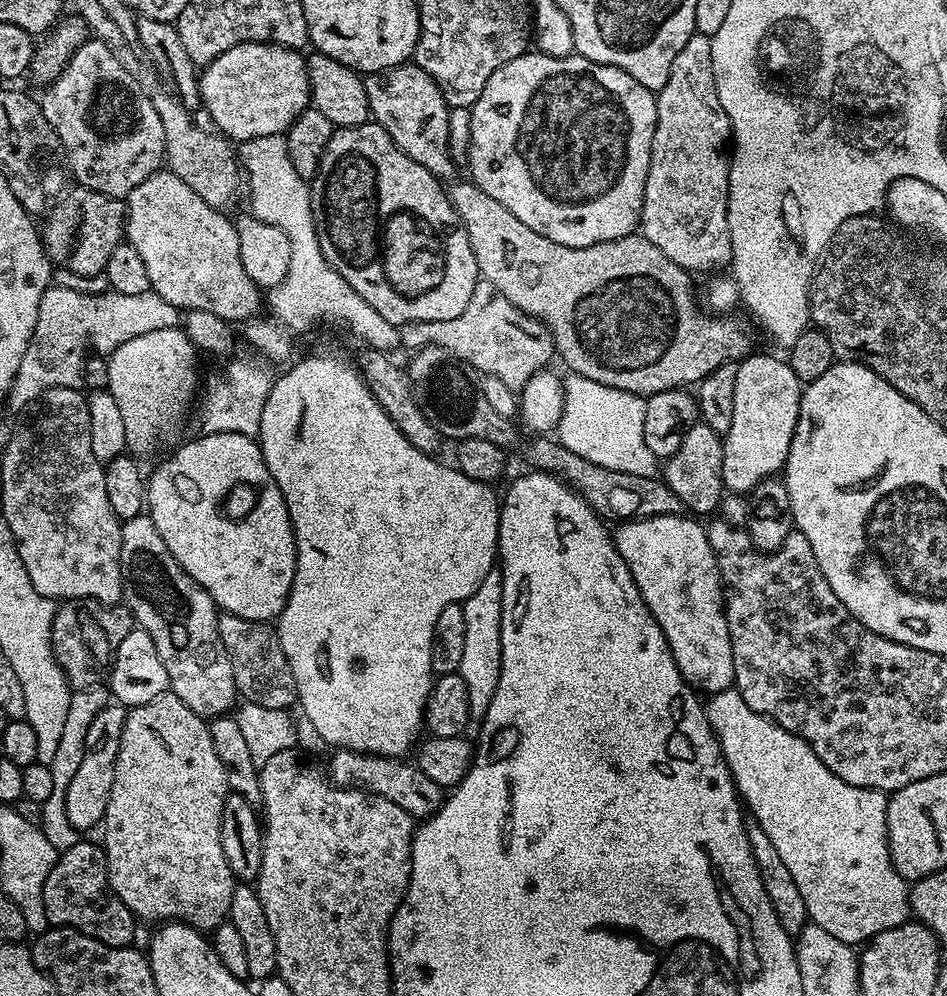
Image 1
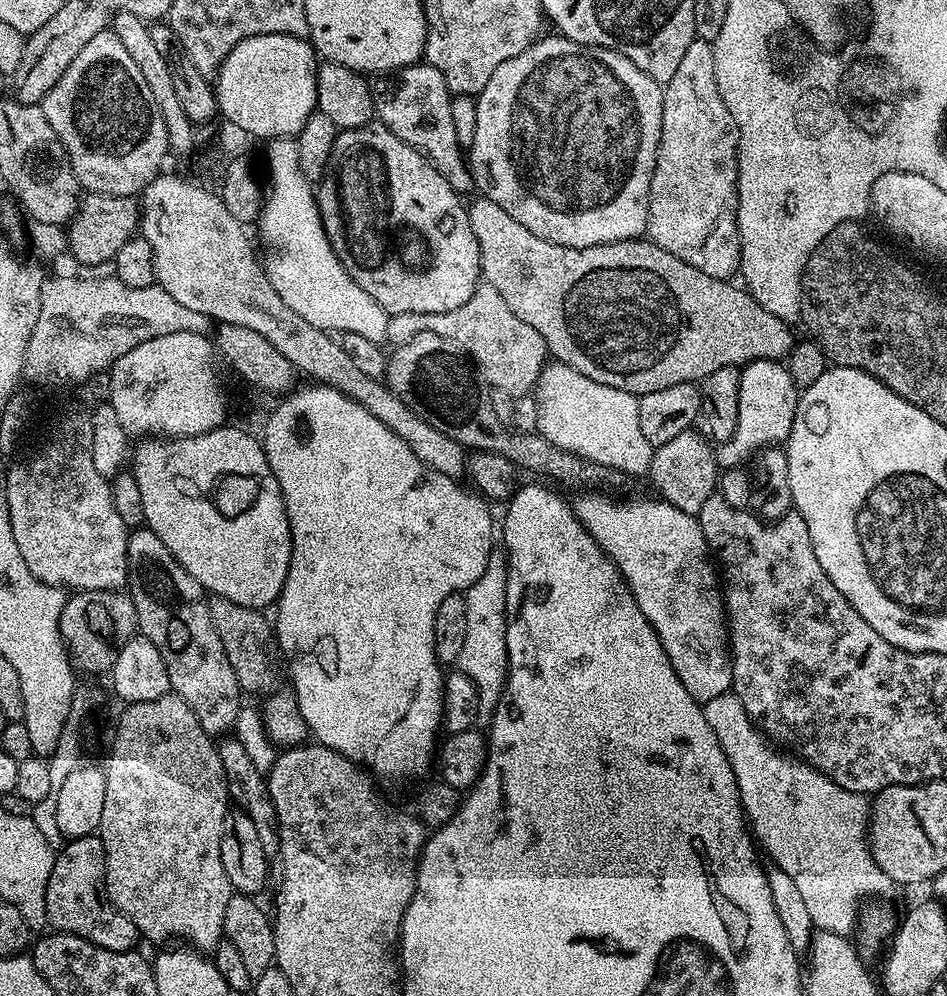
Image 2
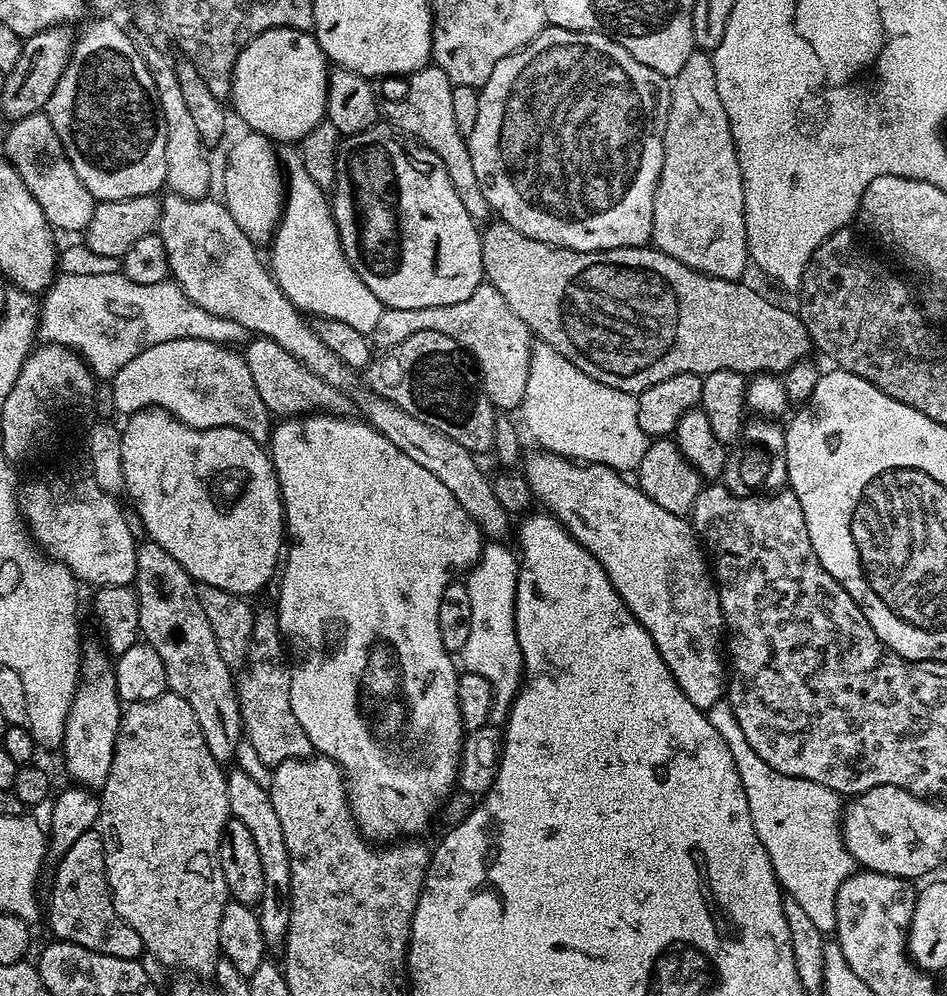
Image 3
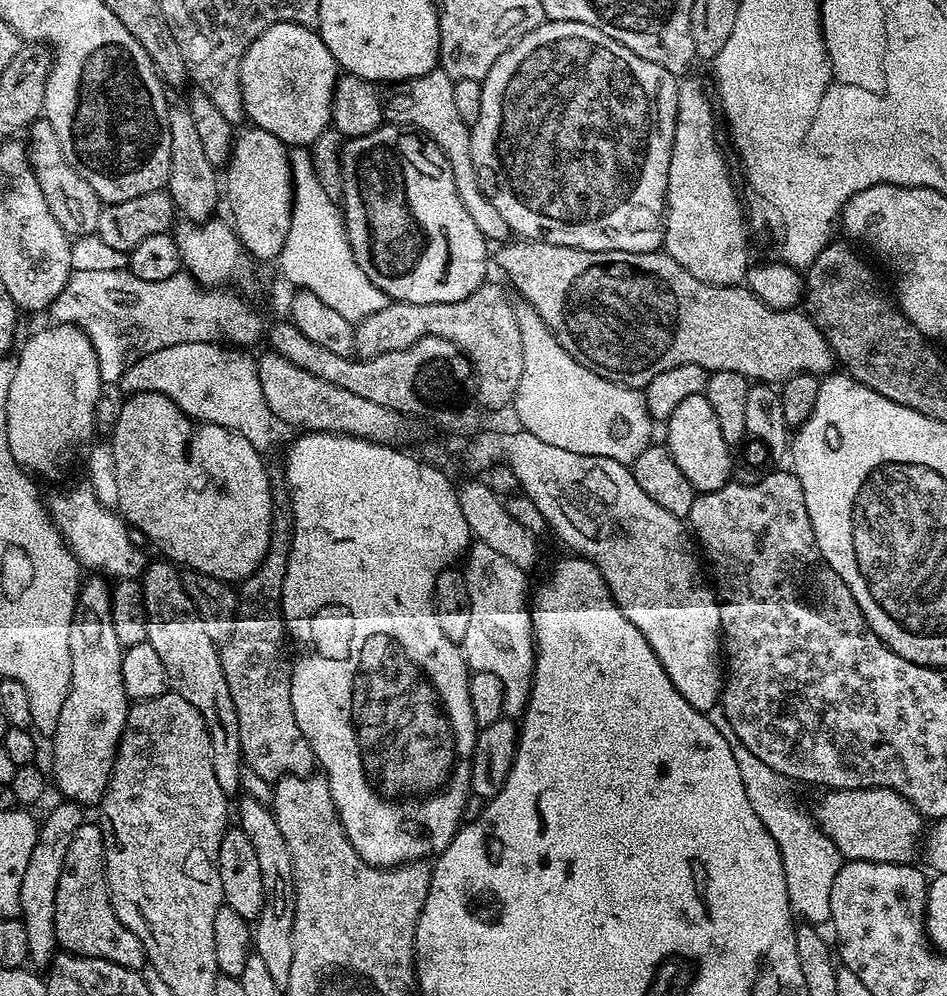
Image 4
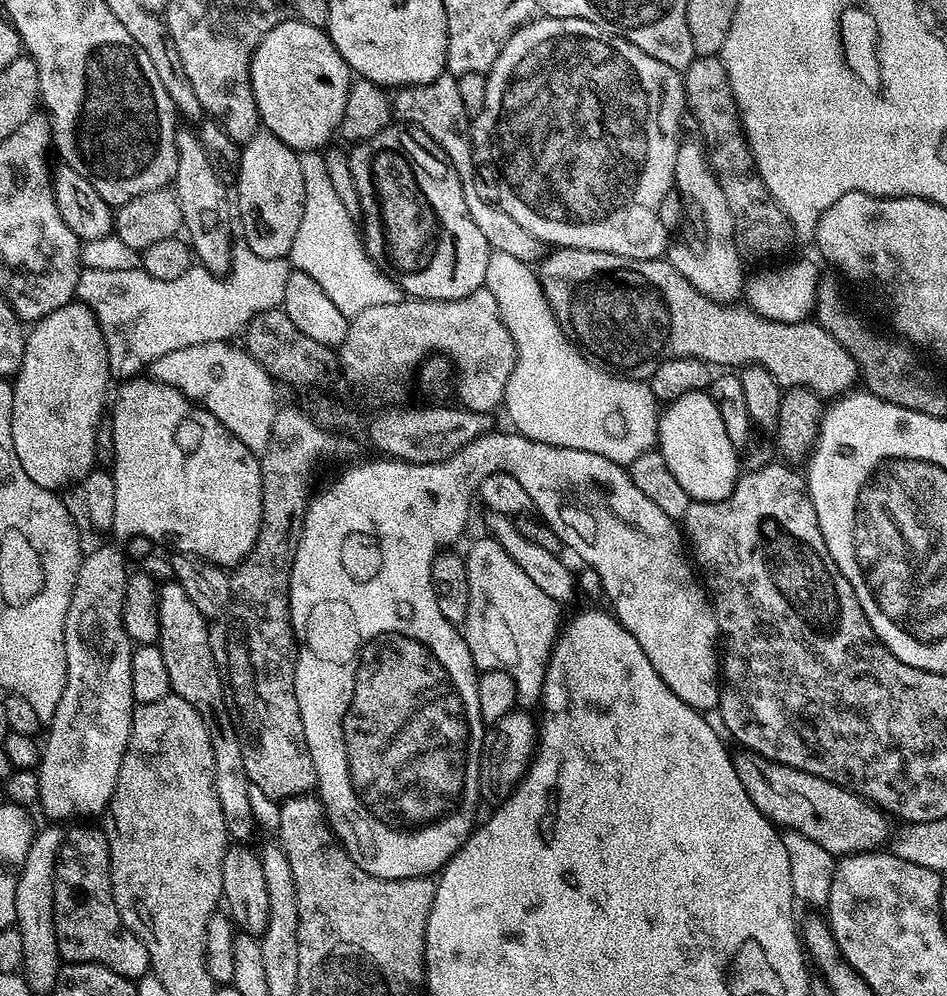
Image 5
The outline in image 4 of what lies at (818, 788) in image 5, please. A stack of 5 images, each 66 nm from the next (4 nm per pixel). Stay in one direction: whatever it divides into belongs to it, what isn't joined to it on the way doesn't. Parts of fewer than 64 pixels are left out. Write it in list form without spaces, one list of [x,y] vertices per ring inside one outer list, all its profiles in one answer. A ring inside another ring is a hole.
[[[838,788],[823,795],[816,812],[814,808],[814,819],[845,861],[911,864],[917,859],[926,820],[905,796],[889,788]]]

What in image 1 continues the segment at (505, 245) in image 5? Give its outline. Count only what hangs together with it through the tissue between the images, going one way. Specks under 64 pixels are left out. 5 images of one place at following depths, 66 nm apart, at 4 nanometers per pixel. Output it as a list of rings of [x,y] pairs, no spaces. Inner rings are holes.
[[[414,62],[399,64],[389,68],[379,76],[364,76],[368,111],[371,119],[394,138],[394,142],[418,166],[426,166],[430,174],[434,174],[441,182],[452,182],[457,179],[458,165],[448,153],[450,138],[450,122],[448,121],[448,103],[444,91]]]

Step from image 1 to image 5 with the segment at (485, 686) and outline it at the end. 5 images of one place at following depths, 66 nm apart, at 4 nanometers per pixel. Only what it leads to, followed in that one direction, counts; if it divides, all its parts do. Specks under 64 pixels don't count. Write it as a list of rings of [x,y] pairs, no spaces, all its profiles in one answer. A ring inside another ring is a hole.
[[[487,534],[481,536],[481,540],[474,541],[472,549],[466,552],[470,610],[462,625],[462,635],[477,669],[502,670],[510,674],[516,683],[517,705],[532,710],[539,705],[542,694],[542,682],[558,628],[558,605],[530,582],[518,562],[514,562],[496,540]]]

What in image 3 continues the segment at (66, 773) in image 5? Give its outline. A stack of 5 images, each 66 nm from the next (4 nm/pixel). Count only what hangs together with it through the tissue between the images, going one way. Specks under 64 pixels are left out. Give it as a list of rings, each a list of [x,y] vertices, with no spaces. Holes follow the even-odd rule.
[[[99,643],[97,644],[83,645],[80,658],[80,685],[76,688],[76,697],[66,718],[66,734],[62,745],[65,770],[76,779],[73,781],[77,785],[89,790],[103,788],[110,774],[110,762],[114,758],[114,746],[122,711],[113,657]]]

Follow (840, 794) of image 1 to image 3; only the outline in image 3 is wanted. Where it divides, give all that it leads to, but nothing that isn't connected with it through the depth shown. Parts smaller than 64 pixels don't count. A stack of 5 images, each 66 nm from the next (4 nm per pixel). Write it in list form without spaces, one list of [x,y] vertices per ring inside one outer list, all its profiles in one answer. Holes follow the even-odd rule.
[[[721,702],[706,711],[710,726],[722,734],[722,742],[734,754],[734,766],[738,766],[738,778],[742,778],[742,790],[746,790],[746,806],[750,806],[750,822],[754,822],[762,846],[766,846],[776,881],[789,899],[802,906],[818,930],[823,934],[835,933],[836,895],[842,882],[858,868],[856,859],[846,850],[840,793],[813,780],[787,776],[766,766],[754,754],[754,746],[746,742],[746,734],[742,734],[731,704]]]

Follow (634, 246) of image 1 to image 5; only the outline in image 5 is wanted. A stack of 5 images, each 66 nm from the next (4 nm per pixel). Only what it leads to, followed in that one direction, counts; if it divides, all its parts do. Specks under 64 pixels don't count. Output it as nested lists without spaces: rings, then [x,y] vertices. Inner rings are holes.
[[[558,248],[549,251],[539,261],[538,277],[550,310],[568,339],[593,364],[625,380],[647,381],[658,366],[674,358],[703,360],[709,366],[747,366],[760,364],[780,383],[781,389],[809,388],[821,398],[839,398],[858,384],[854,358],[821,324],[811,319],[798,322],[778,322],[762,318],[753,308],[740,302],[721,302],[706,298],[667,258],[643,260],[622,258],[618,254]]]

